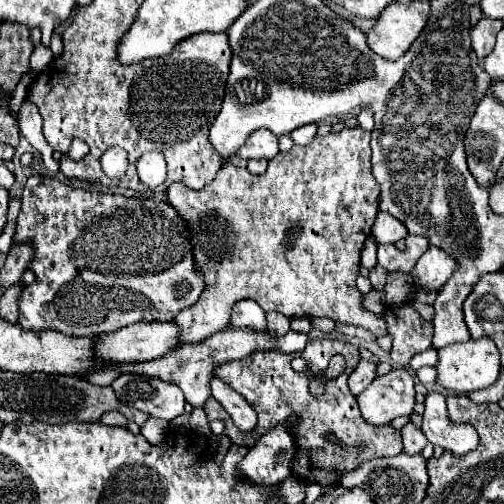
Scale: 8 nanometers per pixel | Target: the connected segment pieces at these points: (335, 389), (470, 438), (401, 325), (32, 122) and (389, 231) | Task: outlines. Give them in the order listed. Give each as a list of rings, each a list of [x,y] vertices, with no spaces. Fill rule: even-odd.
[[[316,339],[308,341],[306,349],[300,351],[298,355],[304,357],[314,371],[324,371],[328,367],[328,361],[332,355],[340,353],[346,359],[346,369],[340,377],[330,381],[326,385],[326,391],[322,399],[314,399],[308,391],[308,377],[304,373],[296,373],[290,367],[290,361],[296,357],[284,355],[284,353],[252,353],[250,357],[244,357],[240,361],[230,361],[224,365],[216,367],[216,375],[224,379],[228,385],[232,385],[236,391],[244,395],[244,399],[254,407],[258,413],[258,425],[252,433],[242,433],[236,429],[236,425],[230,421],[230,415],[224,411],[224,407],[218,403],[212,396],[205,402],[204,411],[210,421],[220,419],[226,425],[226,437],[234,445],[254,445],[258,437],[262,437],[270,427],[278,423],[286,423],[288,417],[296,417],[296,421],[290,425],[294,443],[296,443],[296,455],[292,461],[292,475],[300,483],[318,483],[320,487],[338,487],[338,481],[346,471],[358,469],[364,461],[374,459],[374,457],[394,457],[402,453],[402,435],[398,429],[392,425],[370,425],[362,417],[356,397],[348,389],[348,375],[360,361],[360,353],[352,343],[346,343],[342,339]],[[326,431],[332,431],[342,445],[332,445],[326,441]],[[360,443],[366,443],[364,449],[358,449]]]
[[[440,393],[426,395],[426,411],[422,431],[430,443],[444,447],[452,455],[460,457],[478,447],[478,431],[466,423],[452,423],[446,411],[446,397]]]
[[[410,305],[388,307],[384,317],[394,341],[390,351],[394,367],[408,367],[412,355],[432,347],[432,321],[424,321]]]
[[[26,99],[22,101],[20,111],[18,111],[18,125],[20,125],[22,135],[30,141],[30,145],[42,153],[42,159],[44,161],[52,159],[52,149],[42,135],[42,117],[40,117],[38,109],[32,103],[28,103]]]
[[[378,211],[378,217],[372,225],[372,235],[376,237],[376,241],[400,241],[408,235],[408,229],[392,215]]]

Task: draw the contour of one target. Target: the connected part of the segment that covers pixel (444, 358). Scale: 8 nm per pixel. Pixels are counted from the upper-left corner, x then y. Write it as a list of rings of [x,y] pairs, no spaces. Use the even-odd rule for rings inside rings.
[[[488,337],[482,339],[470,339],[466,343],[454,343],[448,345],[446,349],[438,349],[438,363],[436,363],[436,383],[442,385],[444,389],[450,389],[454,393],[470,393],[478,389],[490,387],[498,375],[500,375],[500,359],[498,359],[498,349],[494,341]]]

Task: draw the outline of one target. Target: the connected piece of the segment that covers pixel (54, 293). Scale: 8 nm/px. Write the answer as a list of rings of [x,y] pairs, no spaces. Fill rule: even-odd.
[[[32,175],[24,187],[22,209],[18,213],[16,233],[12,237],[12,245],[24,245],[24,243],[32,245],[32,249],[34,249],[28,269],[34,271],[34,275],[36,275],[36,281],[32,285],[26,285],[18,299],[18,325],[22,325],[22,329],[26,329],[26,331],[38,331],[38,333],[40,331],[60,331],[64,335],[74,335],[74,337],[92,337],[92,335],[110,333],[114,329],[122,329],[126,325],[140,323],[140,321],[144,321],[144,323],[172,321],[182,309],[194,305],[198,301],[198,295],[206,287],[202,273],[196,269],[188,225],[182,223],[182,217],[178,217],[178,211],[170,203],[162,203],[162,201],[84,191],[84,189],[76,189],[72,185],[66,185],[58,177],[52,177],[52,175]]]

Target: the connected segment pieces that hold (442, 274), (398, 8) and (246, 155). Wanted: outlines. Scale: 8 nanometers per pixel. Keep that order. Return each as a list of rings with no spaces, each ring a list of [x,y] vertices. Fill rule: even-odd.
[[[428,247],[428,251],[418,259],[410,275],[414,279],[414,285],[438,291],[454,271],[456,271],[456,261],[450,255],[446,255],[438,247]]]
[[[428,1],[390,3],[366,33],[368,47],[384,59],[400,59],[414,43],[430,15]]]
[[[258,129],[254,131],[242,149],[238,149],[236,157],[242,159],[272,159],[278,153],[278,137],[270,133],[268,129]]]

